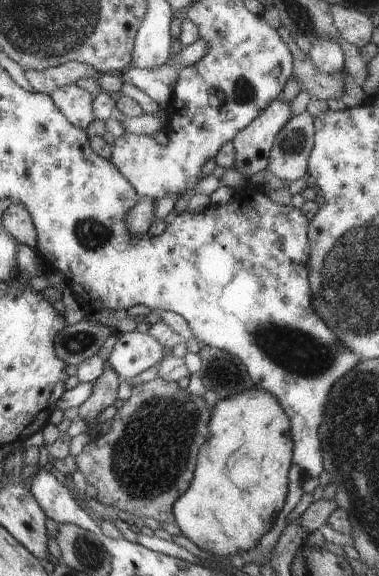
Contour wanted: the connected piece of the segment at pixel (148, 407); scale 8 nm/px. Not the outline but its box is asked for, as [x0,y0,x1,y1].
[76,377,211,524]

